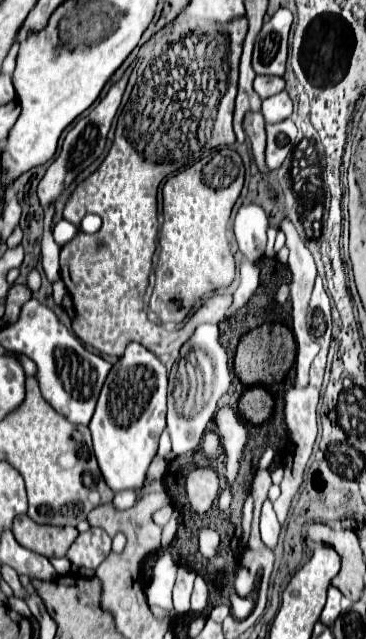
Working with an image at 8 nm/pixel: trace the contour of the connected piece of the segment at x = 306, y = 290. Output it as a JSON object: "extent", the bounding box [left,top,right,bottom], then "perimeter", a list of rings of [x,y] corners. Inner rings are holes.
{"extent":[279,218,315,324],"perimeter":[[[283,218],[279,224],[279,230],[287,236],[287,248],[289,248],[289,270],[293,274],[291,282],[291,302],[293,302],[293,322],[295,318],[303,318],[307,324],[307,302],[311,298],[313,282],[315,282],[315,262],[303,240],[299,238],[295,226],[289,218]]]}

